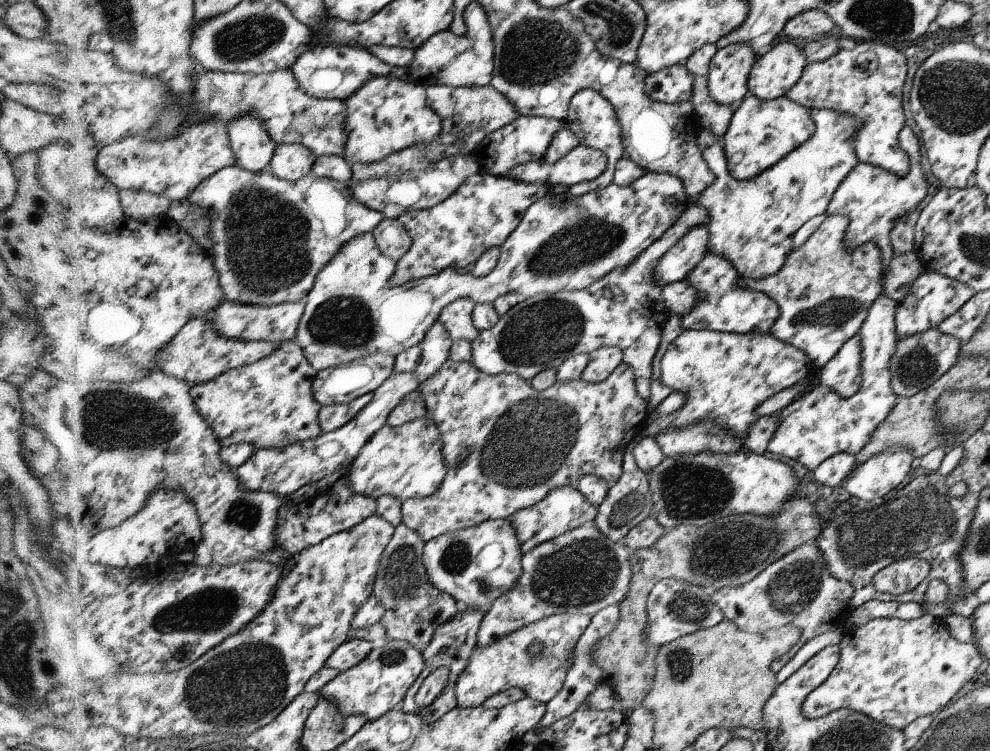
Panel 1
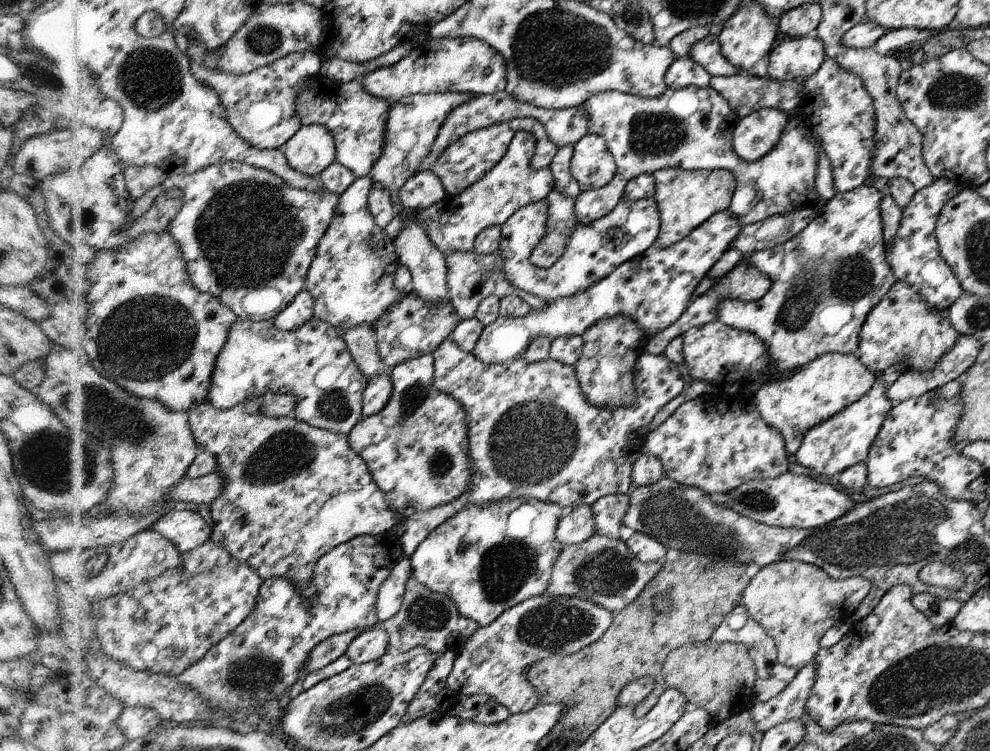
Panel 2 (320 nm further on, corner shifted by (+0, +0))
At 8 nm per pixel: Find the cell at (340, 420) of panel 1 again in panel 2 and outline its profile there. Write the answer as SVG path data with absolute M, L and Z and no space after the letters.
M314 317L299 329L285 331L274 320L251 321L240 319L231 332L231 338L219 356L209 400L216 408L228 410L258 400L271 393L292 395L299 401L294 416L312 426L347 435L363 416L363 392L370 378L359 368L351 355L342 332L328 321Z

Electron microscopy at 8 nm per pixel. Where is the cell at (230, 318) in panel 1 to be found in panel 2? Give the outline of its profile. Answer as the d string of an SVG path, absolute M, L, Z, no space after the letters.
M305 288L284 312L275 319L275 323L285 331L299 329L315 317L316 297Z

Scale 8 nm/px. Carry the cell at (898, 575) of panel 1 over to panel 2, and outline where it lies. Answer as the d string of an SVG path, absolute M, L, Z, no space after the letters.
M784 560L762 567L750 579L748 586L744 589L741 606L748 616L752 616L764 628L766 634L775 640L778 662L786 666L794 666L799 671L814 660L821 648L819 642L830 628L840 621L850 621L850 616L860 606L860 602L868 596L870 588L872 588L872 581L862 575L835 579L815 564Z

